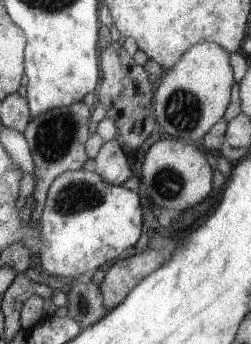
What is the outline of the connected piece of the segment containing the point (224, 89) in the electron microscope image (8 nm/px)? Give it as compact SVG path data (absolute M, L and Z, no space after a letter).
M197 42L181 56L153 92L153 114L166 134L200 143L205 134L222 120L230 104L235 80L230 52L218 43Z

